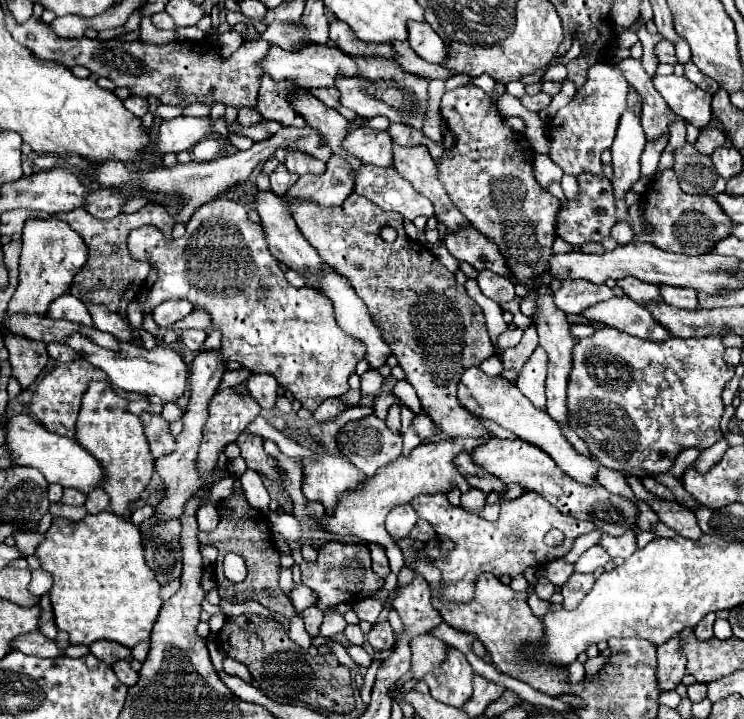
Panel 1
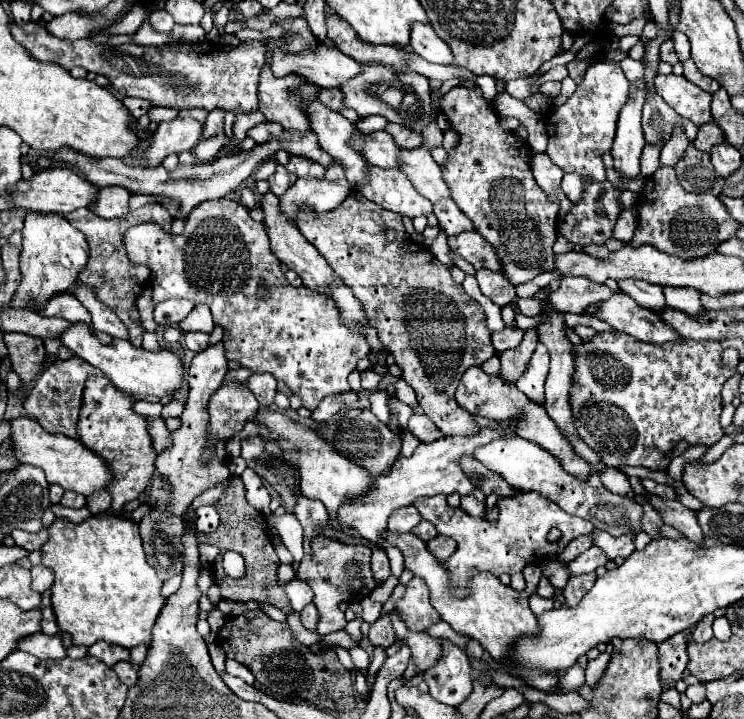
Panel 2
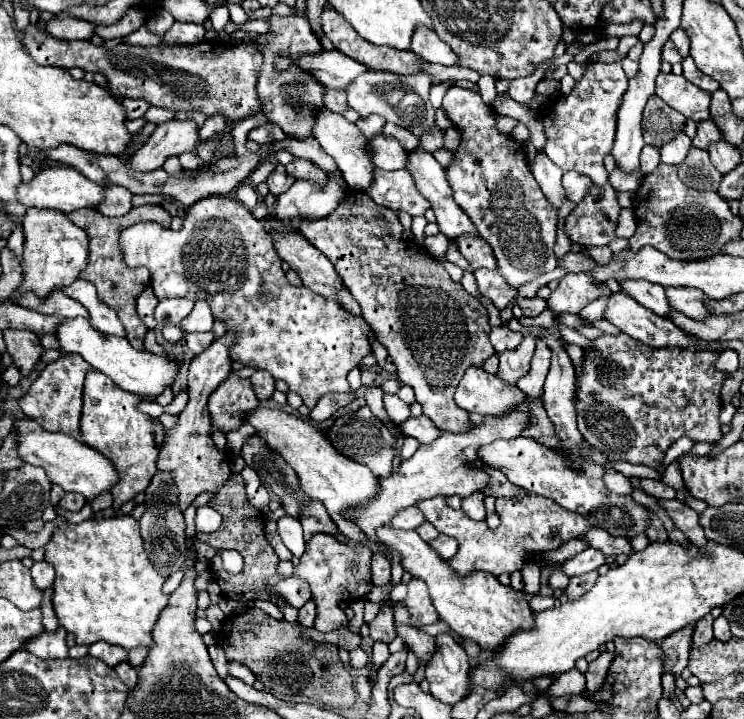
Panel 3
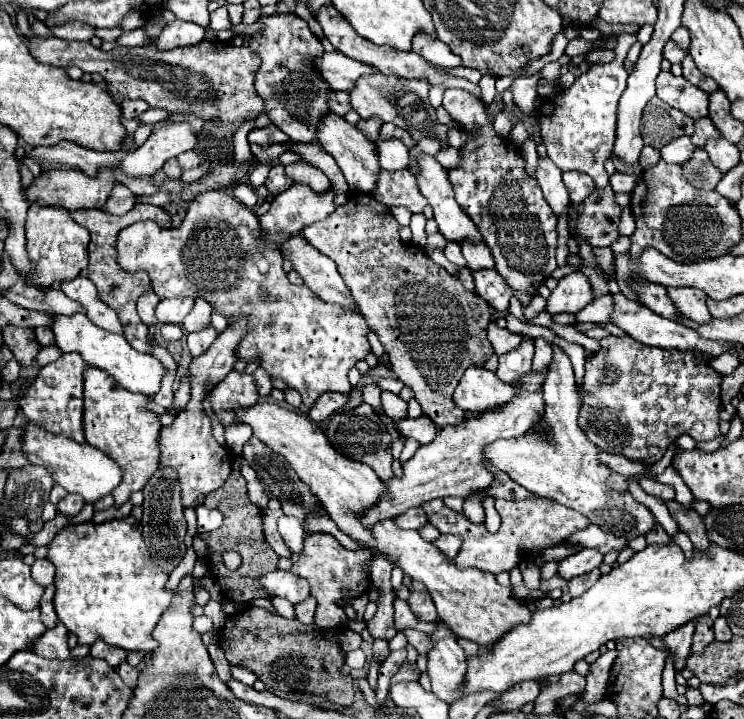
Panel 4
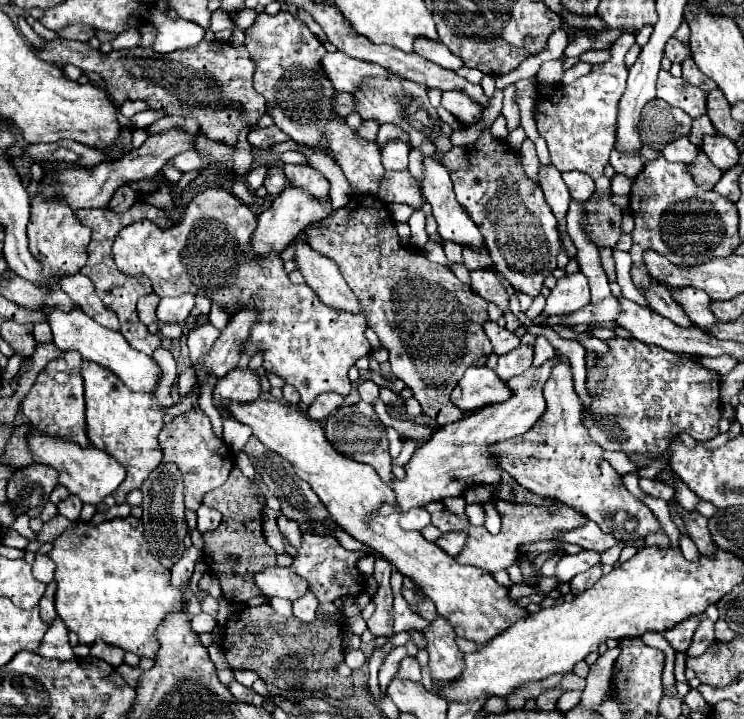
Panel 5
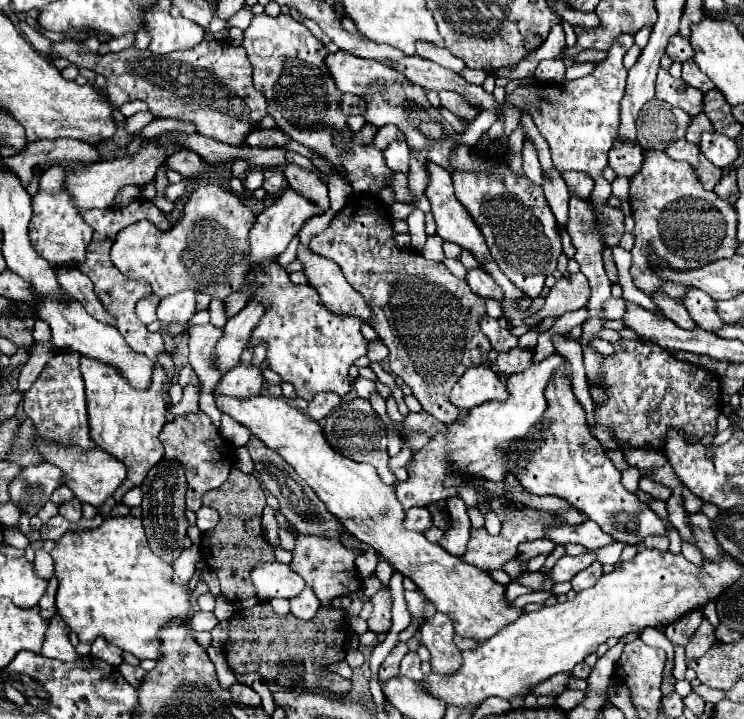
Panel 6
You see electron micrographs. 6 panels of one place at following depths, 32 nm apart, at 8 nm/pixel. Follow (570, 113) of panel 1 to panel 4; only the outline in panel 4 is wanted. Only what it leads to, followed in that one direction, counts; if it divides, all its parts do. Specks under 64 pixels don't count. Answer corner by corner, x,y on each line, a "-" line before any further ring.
622,34
614,48
616,60
610,64
590,64
590,70
584,72
568,90
562,90
554,102
548,100
540,106
540,132
546,144
548,158
560,170
576,170
588,174
596,188
608,186
608,174
604,170
606,158
612,154
616,138
616,110
620,96
626,88
626,70
624,58
630,46
636,42
636,36

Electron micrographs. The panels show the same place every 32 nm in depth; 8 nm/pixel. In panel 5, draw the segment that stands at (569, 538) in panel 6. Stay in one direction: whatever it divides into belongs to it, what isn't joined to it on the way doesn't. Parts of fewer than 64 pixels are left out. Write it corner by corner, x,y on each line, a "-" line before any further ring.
588,522
582,528
576,528
572,532
566,532
562,536
558,536
558,542
570,542
570,544
578,544
582,548
590,548
596,552
604,552
616,544
620,544
620,540
616,540
612,534
604,534
596,524

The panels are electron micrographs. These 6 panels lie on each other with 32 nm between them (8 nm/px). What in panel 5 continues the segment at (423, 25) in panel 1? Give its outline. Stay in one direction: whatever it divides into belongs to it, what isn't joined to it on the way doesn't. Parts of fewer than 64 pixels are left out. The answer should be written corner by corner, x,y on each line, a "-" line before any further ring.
416,40
414,44
414,52
418,52
422,58
440,64
442,68
450,68
450,70
458,70
462,68
462,60
458,56
454,56
446,44
436,44
434,40

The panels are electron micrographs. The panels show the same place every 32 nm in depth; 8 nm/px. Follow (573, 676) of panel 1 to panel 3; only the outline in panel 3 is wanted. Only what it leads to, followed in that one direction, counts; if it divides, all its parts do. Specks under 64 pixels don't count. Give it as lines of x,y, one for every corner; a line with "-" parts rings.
572,668
556,678
556,682
544,690
544,696
566,696
566,694
582,694
584,690
584,674
578,668

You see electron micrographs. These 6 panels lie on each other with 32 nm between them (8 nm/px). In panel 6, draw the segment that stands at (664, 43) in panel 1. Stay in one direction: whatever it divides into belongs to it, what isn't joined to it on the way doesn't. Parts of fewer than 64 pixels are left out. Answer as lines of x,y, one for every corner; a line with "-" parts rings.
676,34
676,36
672,36
672,40
668,40
666,54
670,56
672,62
686,62
688,58
694,56
694,50
692,50
688,38
682,38

